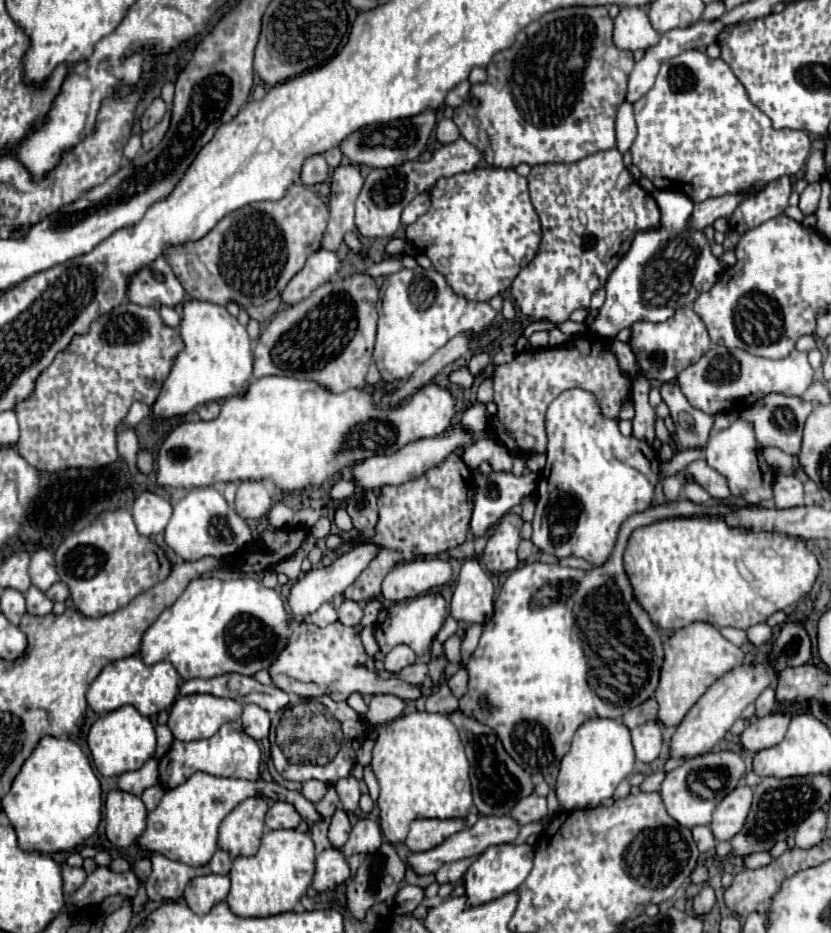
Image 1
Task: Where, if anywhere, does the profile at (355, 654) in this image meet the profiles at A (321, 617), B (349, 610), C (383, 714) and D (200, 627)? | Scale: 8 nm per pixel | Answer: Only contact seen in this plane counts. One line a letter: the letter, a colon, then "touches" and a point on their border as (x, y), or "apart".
A: touches (321, 626)
B: touches (347, 625)
C: touches (392, 694)
D: touches (282, 649)

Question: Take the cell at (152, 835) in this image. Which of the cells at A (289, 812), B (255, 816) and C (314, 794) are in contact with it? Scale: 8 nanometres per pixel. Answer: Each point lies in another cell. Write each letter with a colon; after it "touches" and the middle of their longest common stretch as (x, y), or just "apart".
A: touches (293, 805)
B: touches (234, 808)
C: touches (306, 798)

